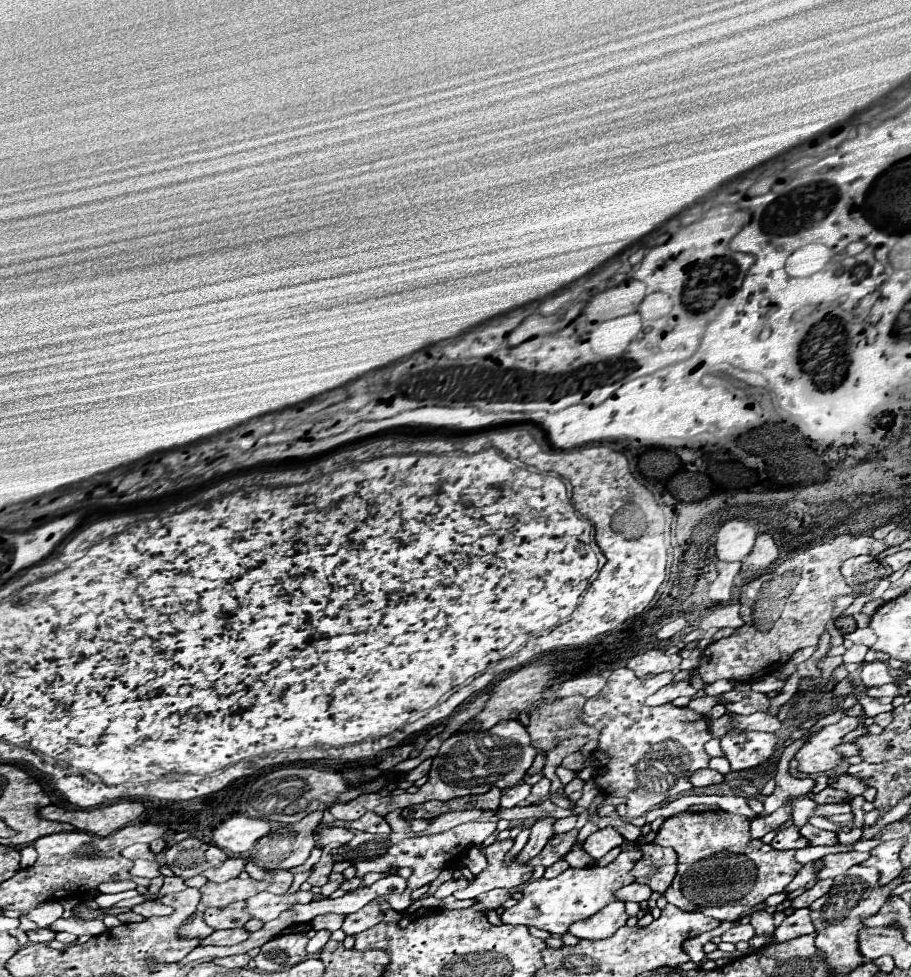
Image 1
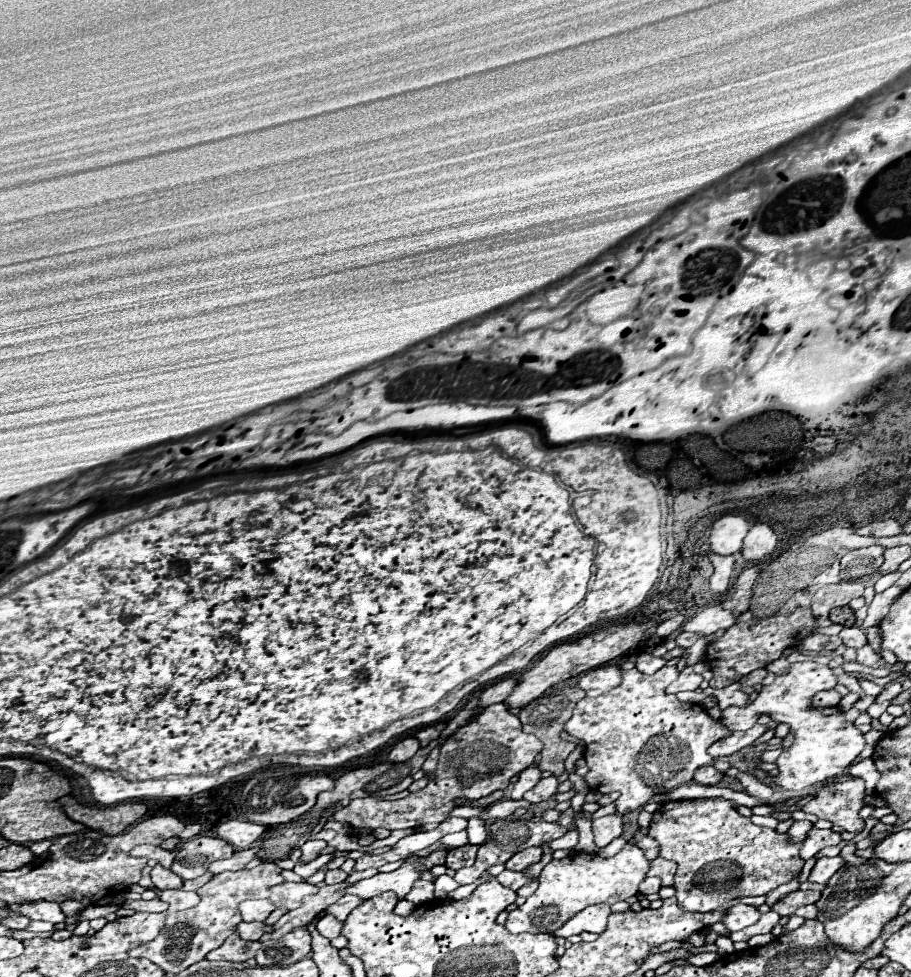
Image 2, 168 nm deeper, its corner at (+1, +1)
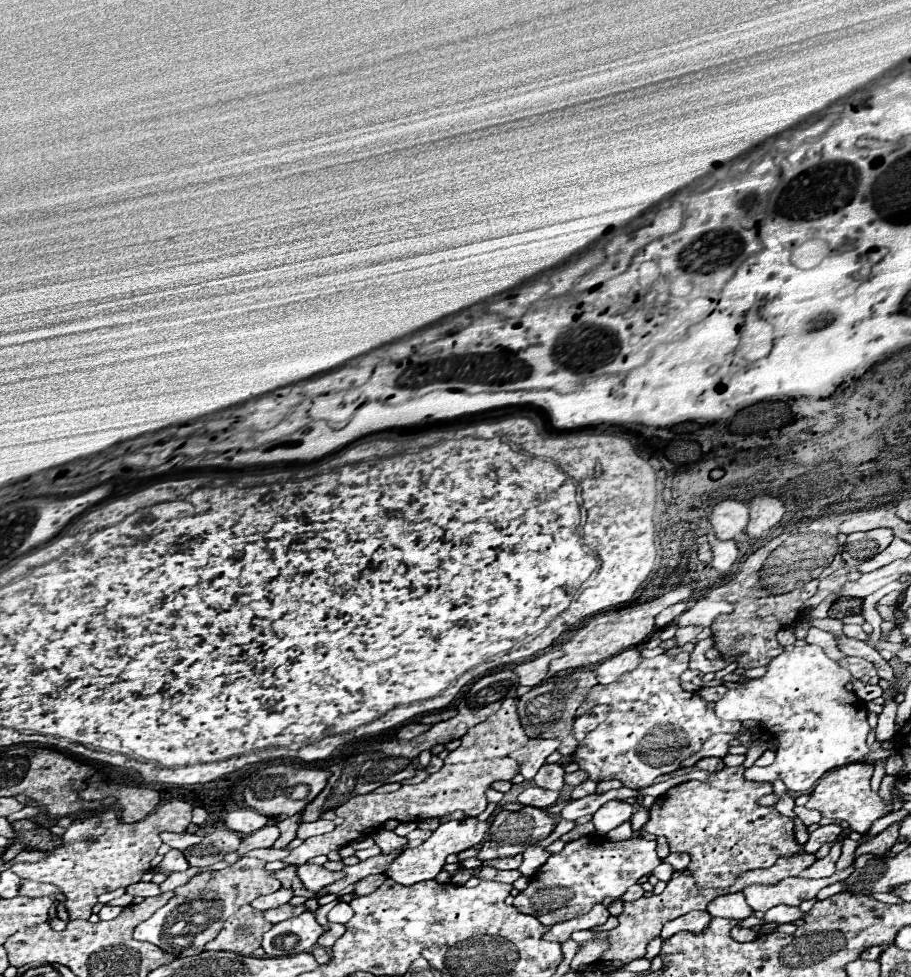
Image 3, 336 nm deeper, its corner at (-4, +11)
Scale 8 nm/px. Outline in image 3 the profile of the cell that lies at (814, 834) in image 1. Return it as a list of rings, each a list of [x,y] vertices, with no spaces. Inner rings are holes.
[[[821,825],[821,827],[817,827],[811,835],[809,835],[809,841],[805,843],[805,847],[803,847],[803,851],[805,853],[815,853],[821,845],[825,845],[825,843],[833,843],[839,835],[841,835],[841,827],[839,825]]]

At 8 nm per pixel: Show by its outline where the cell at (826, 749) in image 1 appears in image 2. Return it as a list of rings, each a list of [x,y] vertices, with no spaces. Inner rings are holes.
[[[816,661],[792,663],[786,673],[776,675],[774,683],[764,685],[752,703],[742,709],[724,709],[720,721],[728,731],[742,731],[742,727],[754,727],[760,715],[768,715],[776,723],[786,723],[790,727],[790,733],[794,735],[794,743],[790,749],[784,749],[782,755],[776,759],[780,773],[778,777],[774,777],[774,783],[786,791],[804,791],[808,787],[822,785],[828,779],[844,775],[866,745],[864,735],[854,727],[854,723],[846,721],[844,713],[838,707],[816,709],[812,705],[815,694],[833,689],[837,683],[838,677],[828,665],[820,665]],[[784,677],[786,689],[782,687]]]

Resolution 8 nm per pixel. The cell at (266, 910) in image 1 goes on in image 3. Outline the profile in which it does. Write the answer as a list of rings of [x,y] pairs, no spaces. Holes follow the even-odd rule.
[[[305,863],[305,865],[299,865],[299,867],[297,867],[297,877],[301,879],[301,883],[305,885],[307,891],[319,893],[323,887],[327,887],[327,885],[335,883],[337,879],[341,879],[341,877],[343,877],[343,871],[331,873],[331,871],[327,871],[325,867]]]

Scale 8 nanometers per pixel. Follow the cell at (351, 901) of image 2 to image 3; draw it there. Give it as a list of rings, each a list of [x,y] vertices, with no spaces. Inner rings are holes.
[[[369,875],[369,877],[365,877],[365,879],[361,879],[361,881],[357,881],[355,883],[355,889],[353,889],[353,893],[357,895],[357,897],[361,897],[361,895],[371,895],[381,883],[385,881],[385,875]]]

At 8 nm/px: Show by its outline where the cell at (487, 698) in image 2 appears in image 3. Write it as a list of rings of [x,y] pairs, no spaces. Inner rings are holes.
[[[549,651],[541,657],[535,657],[527,663],[521,663],[521,665],[515,665],[515,675],[519,677],[519,685],[529,685],[529,687],[535,687],[539,685],[545,675],[547,675],[547,667],[549,667],[549,661],[559,657],[561,651]]]

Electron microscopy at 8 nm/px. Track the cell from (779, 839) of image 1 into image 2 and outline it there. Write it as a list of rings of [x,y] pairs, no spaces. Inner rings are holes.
[[[794,821],[794,825],[790,827],[788,835],[792,841],[804,841],[808,837],[808,831],[812,829],[812,823],[808,821]]]

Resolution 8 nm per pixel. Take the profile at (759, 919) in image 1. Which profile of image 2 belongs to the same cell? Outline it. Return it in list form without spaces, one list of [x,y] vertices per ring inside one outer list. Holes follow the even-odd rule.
[[[736,903],[736,905],[732,905],[726,911],[726,915],[722,919],[722,925],[728,931],[734,933],[734,931],[740,931],[740,929],[744,929],[748,925],[754,925],[758,919],[760,919],[760,913],[758,913],[756,907],[750,907],[750,905],[744,905],[744,903]]]

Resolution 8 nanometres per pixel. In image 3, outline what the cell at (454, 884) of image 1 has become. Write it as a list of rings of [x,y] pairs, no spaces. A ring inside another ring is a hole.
[[[521,807],[519,811],[501,809],[495,813],[495,817],[491,821],[491,827],[483,841],[483,847],[479,851],[479,861],[499,859],[499,857],[515,857],[517,853],[523,853],[529,845],[547,839],[551,835],[553,827],[555,827],[555,819],[545,809],[537,809],[537,807]]]

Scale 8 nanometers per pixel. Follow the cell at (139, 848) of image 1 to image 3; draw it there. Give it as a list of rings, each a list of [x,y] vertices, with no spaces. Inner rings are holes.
[[[161,833],[161,839],[169,847],[179,849],[179,851],[185,851],[187,847],[199,843],[203,837],[201,835],[189,835],[189,833]]]

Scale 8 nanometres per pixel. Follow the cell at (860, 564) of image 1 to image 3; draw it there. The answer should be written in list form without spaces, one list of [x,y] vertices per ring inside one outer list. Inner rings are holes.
[[[889,529],[851,533],[847,537],[847,543],[843,549],[843,561],[849,567],[857,567],[861,561],[871,559],[873,555],[881,553],[891,541],[893,541],[893,531],[889,531]]]

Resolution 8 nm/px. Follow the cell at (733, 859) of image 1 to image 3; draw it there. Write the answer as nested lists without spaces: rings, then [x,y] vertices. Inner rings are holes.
[[[725,767],[723,771],[711,773],[707,783],[701,781],[687,781],[665,795],[661,795],[655,805],[649,809],[649,821],[643,825],[651,835],[665,835],[673,853],[687,853],[691,855],[689,873],[693,875],[697,887],[713,887],[713,889],[727,889],[735,883],[735,879],[753,869],[763,869],[775,865],[779,857],[791,857],[803,851],[803,845],[795,839],[793,821],[783,817],[775,811],[775,807],[761,807],[757,797],[773,791],[771,783],[757,783],[747,781],[743,777],[743,767]]]

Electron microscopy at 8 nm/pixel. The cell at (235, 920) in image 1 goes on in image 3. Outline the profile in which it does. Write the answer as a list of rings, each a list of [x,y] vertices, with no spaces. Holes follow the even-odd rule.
[[[279,889],[279,891],[275,891],[275,893],[269,893],[269,895],[261,895],[261,897],[257,897],[253,903],[251,903],[251,907],[253,909],[257,909],[257,911],[265,911],[265,909],[275,909],[275,907],[281,907],[281,905],[285,905],[289,899],[293,897],[293,891],[291,889]]]

